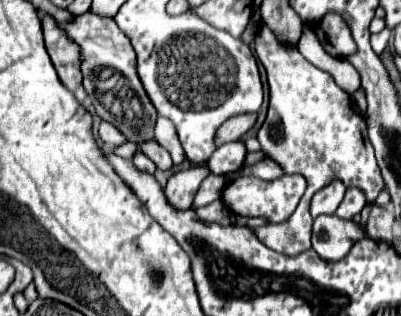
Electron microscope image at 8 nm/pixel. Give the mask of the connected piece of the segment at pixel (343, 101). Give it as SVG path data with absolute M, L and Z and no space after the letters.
M261 25L255 37L255 51L259 61L263 63L265 71L267 71L267 81L269 81L269 113L267 119L263 123L263 127L257 133L257 139L261 143L261 151L277 161L283 169L285 175L293 175L299 173L307 179L307 191L297 207L297 211L293 213L293 217L289 219L289 223L283 223L283 231L287 231L289 239L263 239L263 245L271 247L273 251L281 251L283 255L299 255L307 249L311 249L311 229L313 229L313 217L309 215L309 203L311 197L323 189L325 185L333 183L333 181L341 181L345 183L345 187L357 187L365 193L367 203L375 203L377 195L385 189L379 165L375 161L375 153L371 147L371 141L367 139L367 123L361 115L357 115L351 107L351 97L333 81L333 77L321 69L317 69L315 65L311 65L299 51L297 47L283 47L275 35Z

